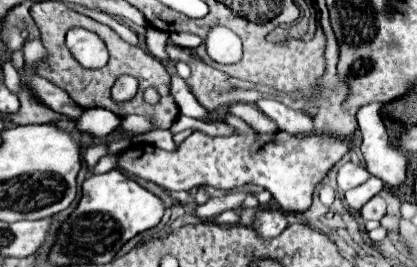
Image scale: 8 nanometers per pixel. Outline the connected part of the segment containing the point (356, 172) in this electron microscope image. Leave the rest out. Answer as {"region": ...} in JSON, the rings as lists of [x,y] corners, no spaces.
{"region":[[[346,162],[340,166],[338,170],[338,190],[346,192],[350,188],[356,188],[360,184],[364,184],[370,178],[370,172],[354,162]]]}

